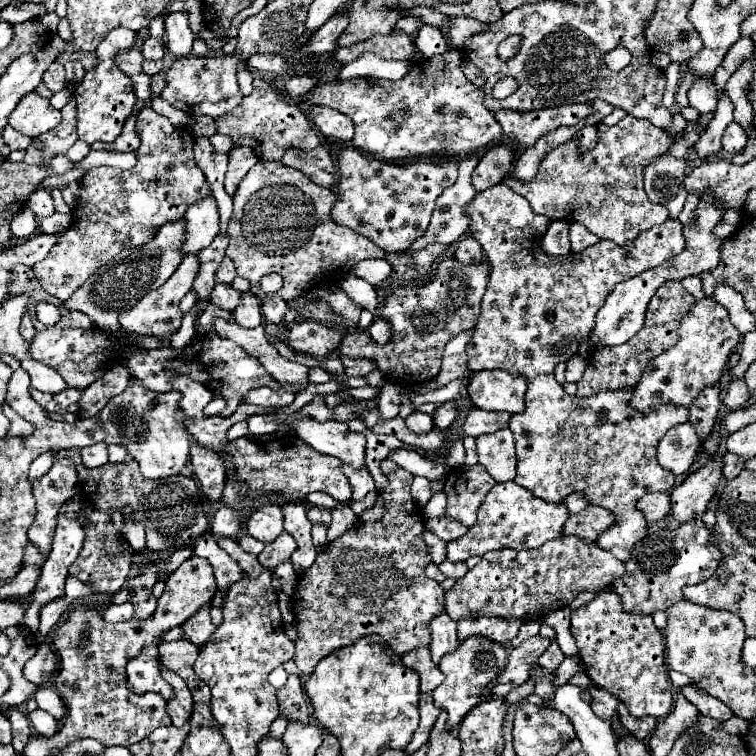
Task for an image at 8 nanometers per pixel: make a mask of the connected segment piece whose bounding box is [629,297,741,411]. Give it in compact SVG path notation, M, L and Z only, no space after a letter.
M709 297L697 301L697 305L685 315L685 321L681 321L677 345L649 361L639 385L633 389L633 399L629 405L637 411L647 411L665 403L689 407L701 389L719 383L727 367L727 357L739 343L741 333L729 321L727 309Z

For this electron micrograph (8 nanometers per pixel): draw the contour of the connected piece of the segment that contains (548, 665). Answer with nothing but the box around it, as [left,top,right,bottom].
[537,641,565,671]

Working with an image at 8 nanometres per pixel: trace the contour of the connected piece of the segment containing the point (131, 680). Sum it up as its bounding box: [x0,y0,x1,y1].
[127,645,173,701]

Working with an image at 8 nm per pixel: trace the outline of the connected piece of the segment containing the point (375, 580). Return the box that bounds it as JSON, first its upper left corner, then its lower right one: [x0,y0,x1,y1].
[293,459,445,675]

